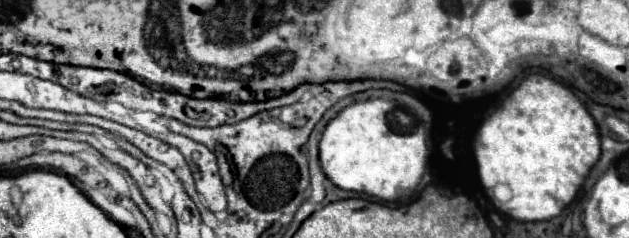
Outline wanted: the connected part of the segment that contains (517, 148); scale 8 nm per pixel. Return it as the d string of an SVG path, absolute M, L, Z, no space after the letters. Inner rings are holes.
M538 73L528 75L502 101L502 105L482 123L474 139L474 157L482 187L494 189L498 183L508 185L512 189L512 199L500 203L500 209L518 221L546 221L558 217L574 201L600 155L601 142L596 123L580 99L562 83Z

